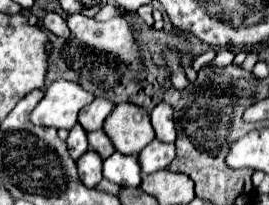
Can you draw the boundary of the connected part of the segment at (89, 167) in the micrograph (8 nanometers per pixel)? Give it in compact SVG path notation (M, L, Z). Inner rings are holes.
M86 151L78 161L78 175L86 187L96 187L102 181L102 157L94 151Z

